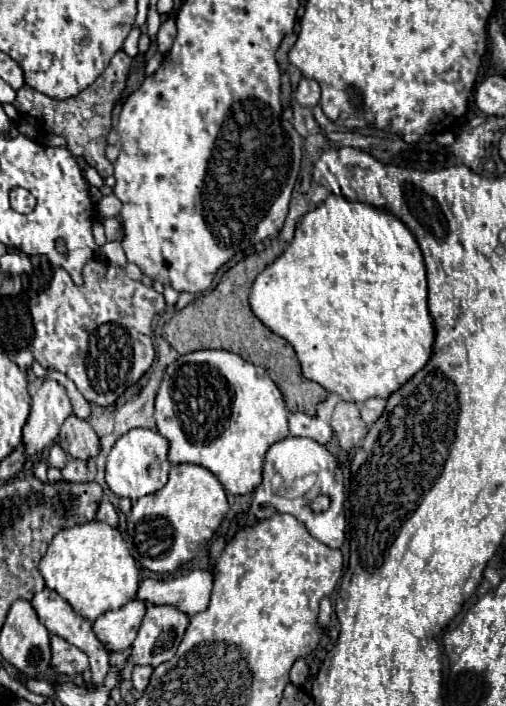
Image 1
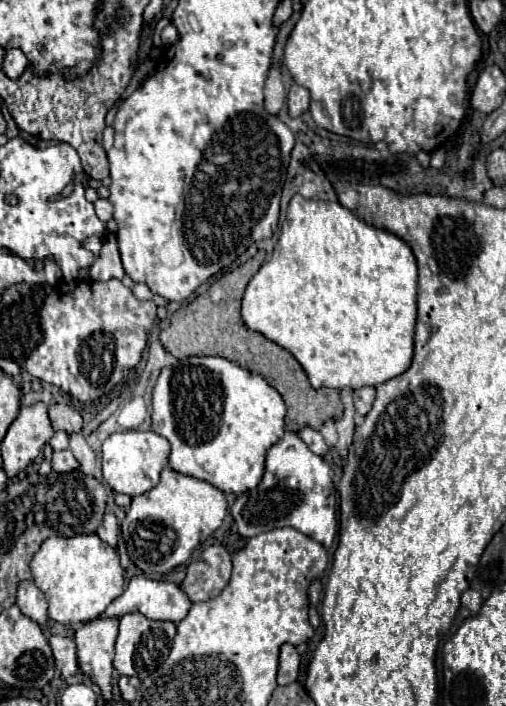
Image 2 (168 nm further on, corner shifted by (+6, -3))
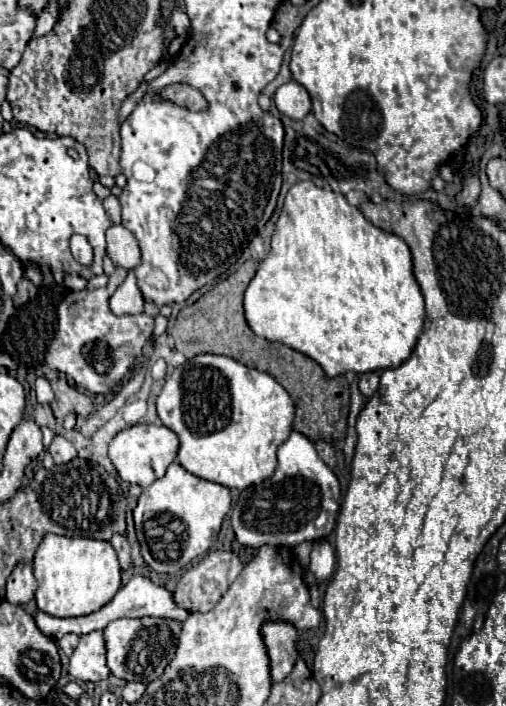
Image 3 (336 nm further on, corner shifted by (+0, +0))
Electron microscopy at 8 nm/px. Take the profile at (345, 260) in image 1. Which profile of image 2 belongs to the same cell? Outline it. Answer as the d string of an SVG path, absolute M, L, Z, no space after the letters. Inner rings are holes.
M294 194L288 210L286 210L286 220L282 224L282 232L278 238L278 244L274 246L274 252L270 256L270 262L266 260L260 270L254 274L254 278L248 282L244 298L242 298L242 320L248 330L264 334L268 340L276 342L278 346L286 348L306 370L310 384L314 388L338 388L342 390L344 386L356 390L362 386L378 386L402 372L408 370L414 354L414 326L416 326L416 286L418 286L418 270L416 270L416 258L410 250L410 246L398 238L392 232L378 230L374 226L368 226L360 218L356 218L354 212L344 208L336 200L308 200L302 198L300 194Z

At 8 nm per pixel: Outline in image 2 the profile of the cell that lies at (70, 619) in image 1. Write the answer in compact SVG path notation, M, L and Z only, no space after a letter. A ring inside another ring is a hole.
M22 580L22 584L18 584L16 604L34 622L38 622L38 624L46 624L48 622L48 614L46 614L48 602L46 602L44 594L34 586L32 580Z

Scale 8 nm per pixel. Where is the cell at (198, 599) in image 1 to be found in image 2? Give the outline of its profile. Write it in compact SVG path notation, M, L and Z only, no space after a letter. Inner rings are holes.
M134 576L128 586L124 588L122 596L118 596L104 612L106 618L120 618L124 614L130 614L130 612L140 612L144 614L146 618L150 620L170 620L170 622L180 622L190 610L190 600L186 598L186 594L180 590L180 586L172 584L172 582L158 582L158 580L148 580L146 576Z

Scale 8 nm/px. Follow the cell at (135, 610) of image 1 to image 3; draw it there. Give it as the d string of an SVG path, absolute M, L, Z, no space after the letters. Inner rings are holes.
M102 631L80 635L80 643L70 657L70 673L78 681L92 681L92 683L98 683L110 677Z

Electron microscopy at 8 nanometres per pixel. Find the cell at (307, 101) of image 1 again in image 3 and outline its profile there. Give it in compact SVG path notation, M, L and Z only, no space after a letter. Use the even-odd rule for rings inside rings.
M290 81L278 87L278 91L274 93L274 103L282 115L296 119L296 121L304 119L306 113L312 109L312 99L306 87L296 81Z

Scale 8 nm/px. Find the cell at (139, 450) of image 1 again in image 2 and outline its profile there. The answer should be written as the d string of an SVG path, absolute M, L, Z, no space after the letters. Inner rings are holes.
M140 430L114 432L102 444L104 480L110 484L110 488L114 492L122 492L128 496L144 494L158 484L162 468L168 466L168 454L170 454L170 442L152 430L148 430L148 432L140 432Z

